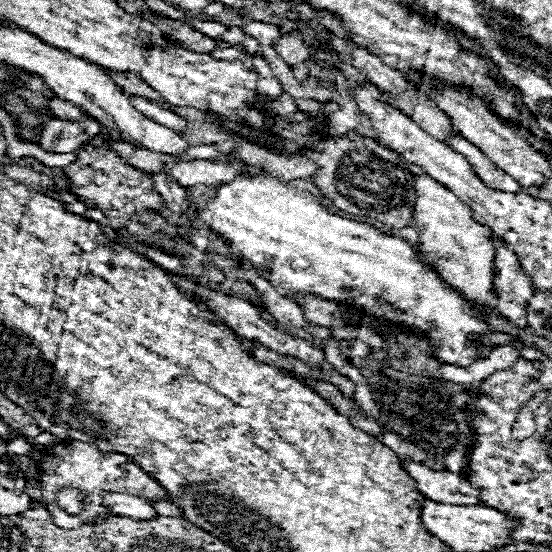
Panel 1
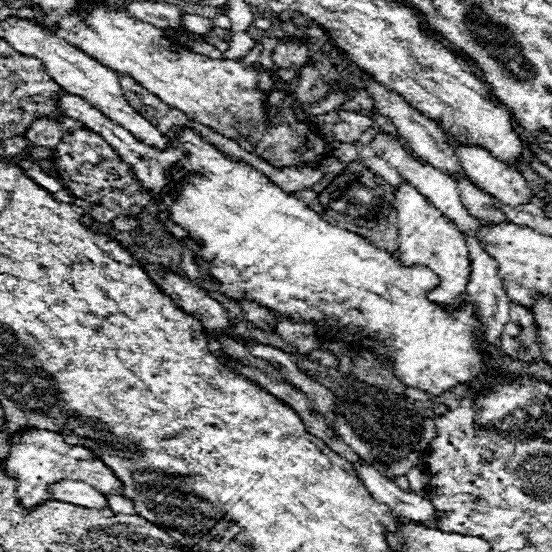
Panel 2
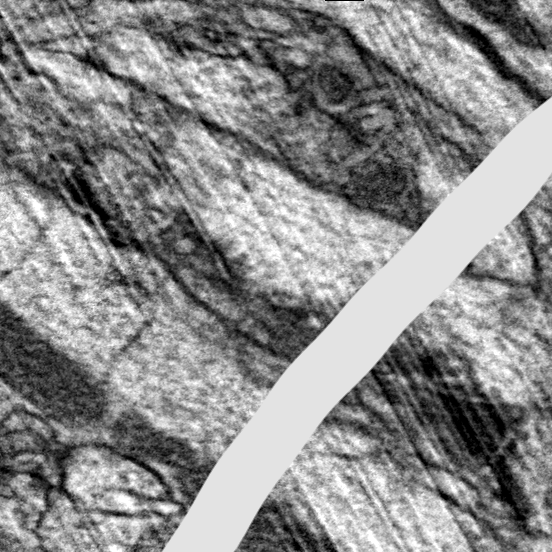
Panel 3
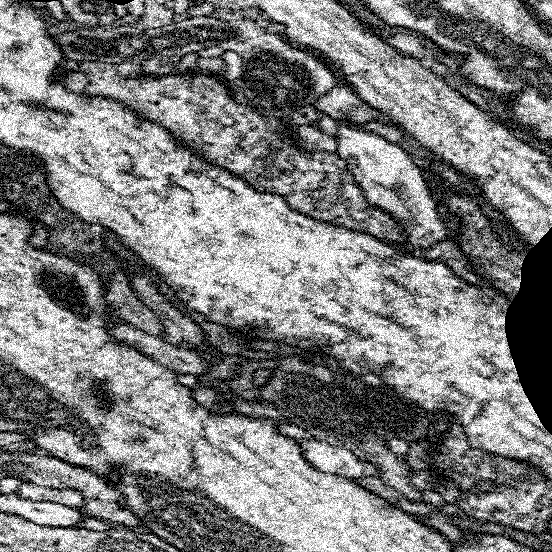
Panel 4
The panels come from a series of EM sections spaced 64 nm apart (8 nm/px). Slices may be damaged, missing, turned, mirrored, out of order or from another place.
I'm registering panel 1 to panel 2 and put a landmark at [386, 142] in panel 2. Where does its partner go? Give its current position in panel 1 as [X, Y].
[395, 125]

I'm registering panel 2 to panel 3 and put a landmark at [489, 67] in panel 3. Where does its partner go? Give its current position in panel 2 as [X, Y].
[477, 92]

